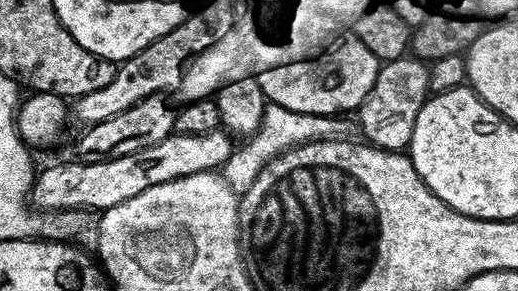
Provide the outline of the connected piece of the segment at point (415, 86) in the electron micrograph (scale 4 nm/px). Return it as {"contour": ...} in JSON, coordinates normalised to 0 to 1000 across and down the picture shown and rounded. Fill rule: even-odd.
{"contour":[[[776,196],[737,213],[716,313],[685,381],[697,450],[707,464],[703,474],[737,519],[780,522],[793,485],[793,457],[801,457],[801,402],[809,402],[809,375],[817,375],[830,323],[828,230],[815,206]]]}

